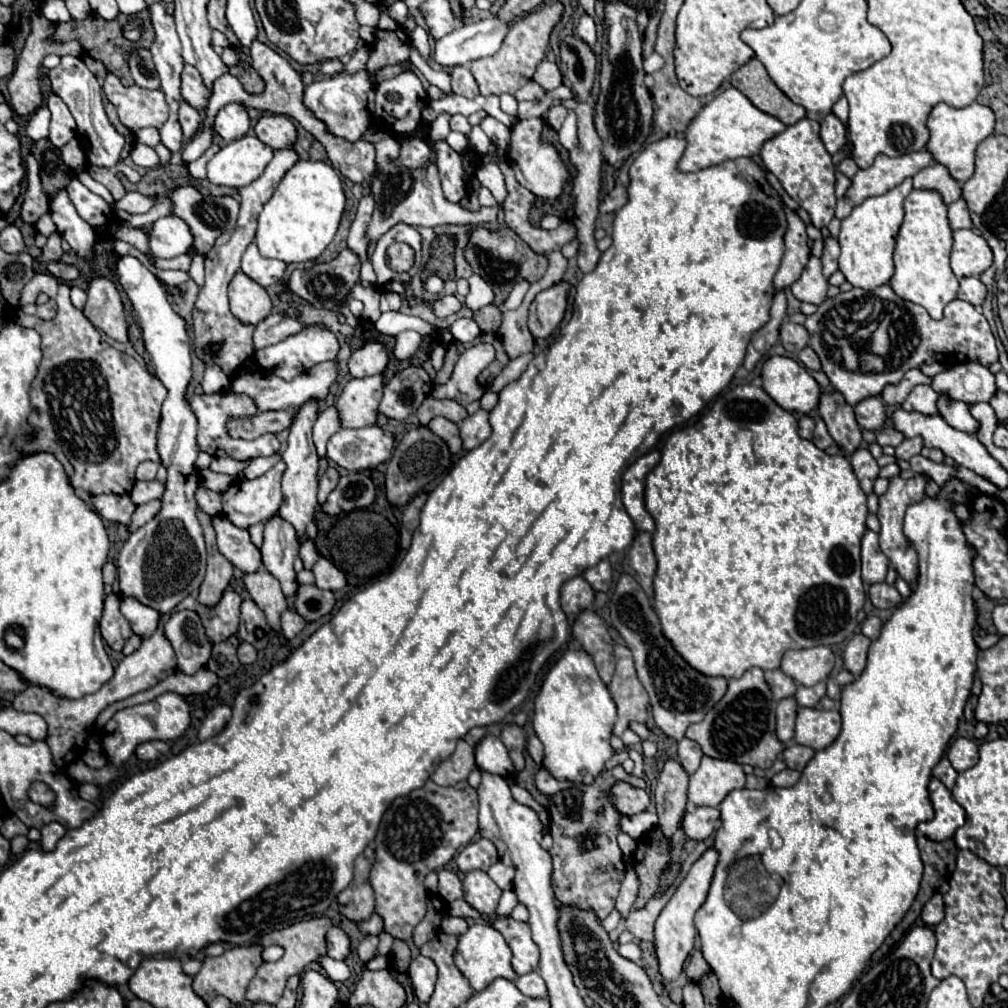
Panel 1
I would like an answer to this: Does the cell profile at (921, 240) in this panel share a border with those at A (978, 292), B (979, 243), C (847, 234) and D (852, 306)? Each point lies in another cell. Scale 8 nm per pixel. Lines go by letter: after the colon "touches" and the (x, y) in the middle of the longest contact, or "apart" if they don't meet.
A: touches (958, 288)
B: touches (950, 255)
C: touches (897, 234)
D: touches (921, 304)

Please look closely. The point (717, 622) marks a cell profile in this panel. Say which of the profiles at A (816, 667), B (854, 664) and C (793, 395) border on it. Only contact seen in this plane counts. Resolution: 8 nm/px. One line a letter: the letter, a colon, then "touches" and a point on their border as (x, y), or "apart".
A: touches (803, 648)
B: touches (851, 636)
C: touches (776, 402)

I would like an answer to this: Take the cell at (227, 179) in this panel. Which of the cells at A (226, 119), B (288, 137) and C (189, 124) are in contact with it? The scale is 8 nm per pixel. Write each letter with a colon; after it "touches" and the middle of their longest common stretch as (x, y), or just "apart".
A: touches (239, 138)
B: touches (262, 141)
C: apart

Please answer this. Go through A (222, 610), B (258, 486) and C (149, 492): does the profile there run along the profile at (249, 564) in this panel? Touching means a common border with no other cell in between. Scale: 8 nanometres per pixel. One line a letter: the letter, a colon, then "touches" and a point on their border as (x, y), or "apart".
A: apart
B: touches (233, 522)
C: apart

